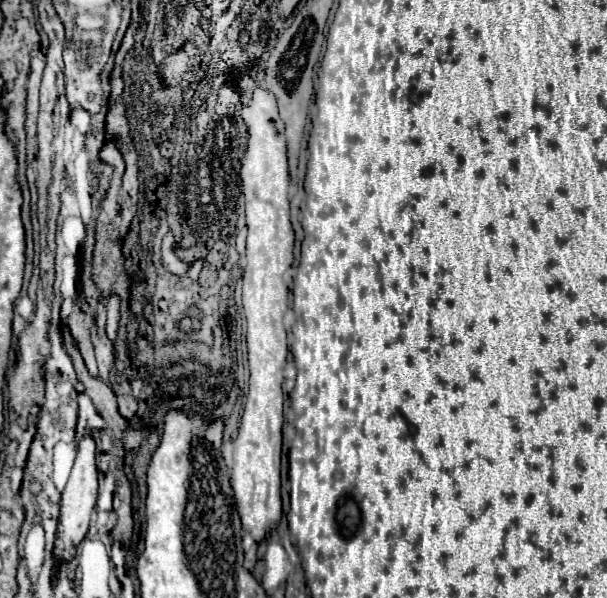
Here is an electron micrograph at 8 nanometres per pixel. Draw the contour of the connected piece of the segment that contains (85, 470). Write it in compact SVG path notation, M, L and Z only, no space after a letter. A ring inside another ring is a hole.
M86 434L78 446L78 454L74 460L74 468L68 480L66 490L62 492L62 500L60 500L60 514L58 514L58 530L56 530L56 544L54 544L54 558L58 562L70 562L76 556L76 548L78 544L86 538L88 534L88 524L90 524L90 516L94 512L96 506L96 492L98 492L98 472L96 472L96 464L94 464L94 456L96 456L96 444L90 438L90 434Z

